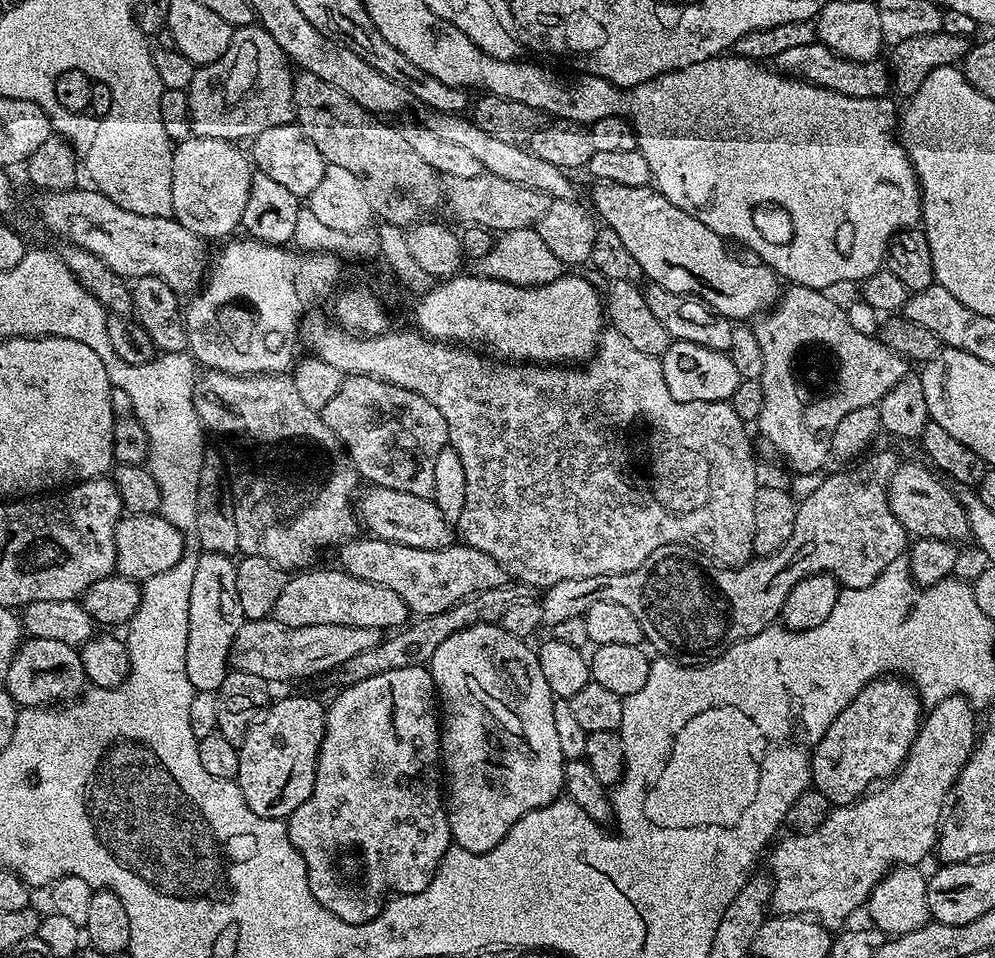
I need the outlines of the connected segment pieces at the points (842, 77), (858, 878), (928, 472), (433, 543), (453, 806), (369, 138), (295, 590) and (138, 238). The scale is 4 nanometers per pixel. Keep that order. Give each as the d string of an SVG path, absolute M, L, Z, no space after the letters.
M822 43L810 46L793 46L790 50L782 50L782 54L772 57L770 64L781 76L795 76L797 80L809 80L828 90L834 90L847 96L883 97L890 88L890 68L883 59L848 60L838 55L830 46Z
M947 696L942 702L931 705L923 717L908 757L894 775L854 803L833 807L818 830L788 834L776 849L773 847L772 857L768 860L774 885L771 907L779 915L810 916L829 930L840 930L851 921L848 919L859 908L861 911L867 905L869 894L887 872L897 866L919 865L919 860L935 849L948 792L976 746L978 724L976 728L975 714L973 705L963 696Z
M901 463L894 470L888 483L888 505L890 510L894 510L894 518L898 518L900 525L912 538L967 541L970 533L966 522L966 512L960 505L960 499L939 475L923 463L921 464Z
M372 486L367 490L369 492L361 491L358 496L358 520L372 531L369 533L375 539L414 546L418 550L438 550L453 544L453 525L442 514L442 510L438 510L435 500L389 488Z
M475 624L466 630L458 630L458 634L450 634L438 650L434 650L430 661L430 671L436 683L436 695L439 707L442 709L442 735L440 737L440 751L442 753L442 768L446 773L446 811L448 825L452 831L452 838L457 848L465 848L471 852L489 852L506 838L510 826L518 822L530 810L538 810L542 806L551 804L564 792L565 758L558 743L558 730L554 726L554 697L550 686L546 686L546 678L542 674L542 666L538 666L538 658L533 649L528 649L523 639L511 636L499 624Z
M297 71L292 77L292 110L295 123L327 165L344 167L362 182L372 213L381 221L411 226L425 219L431 208L441 207L442 184L438 173L422 162L405 131L367 112L354 98L346 98L338 86L330 86L330 82L322 82L322 78L309 72Z
M336 566L320 567L297 571L288 579L276 603L274 619L279 624L295 628L321 624L399 630L409 623L410 613L406 602L402 602L402 598L398 598L394 590L386 590L386 586L378 586L374 582L354 578L350 573Z
M77 186L66 192L41 191L36 200L36 212L40 220L56 236L61 236L69 245L81 248L94 254L95 258L101 259L114 272L123 278L135 278L137 276L161 276L167 284L171 284L177 290L201 287L202 277L206 272L206 256L204 260L205 241L198 234L186 230L172 216L154 218L134 214L130 210L122 210L110 198L106 198L95 187Z

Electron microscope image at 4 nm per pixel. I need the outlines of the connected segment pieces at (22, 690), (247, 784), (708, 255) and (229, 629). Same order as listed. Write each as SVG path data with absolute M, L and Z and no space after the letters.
M51 638L25 639L10 662L6 686L10 698L21 709L43 708L79 697L86 688L79 651L66 646L66 642L54 642Z
M284 696L280 701L269 703L259 720L250 726L246 738L238 745L240 761L235 781L240 785L242 798L254 814L271 820L284 820L291 816L306 798L310 798L310 790L314 790L316 763L320 753L320 743L324 737L324 721L326 708L312 696Z
M605 180L591 186L595 215L622 238L626 250L634 254L634 262L651 283L666 286L674 294L696 296L733 322L751 321L780 299L781 277L767 264L743 264L731 256L724 237L710 230L710 226L702 226L686 210L678 210L655 187L618 186Z
M197 555L194 583L190 586L190 616L186 638L186 674L196 692L219 693L230 671L228 655L234 634L238 634L244 621L244 611L236 593L236 574L210 572L210 560Z

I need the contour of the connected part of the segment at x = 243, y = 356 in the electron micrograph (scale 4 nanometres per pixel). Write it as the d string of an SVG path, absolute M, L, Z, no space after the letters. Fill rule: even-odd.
M251 238L236 239L229 239L223 245L225 248L213 260L211 257L206 283L202 290L193 295L197 296L189 304L187 301L183 309L188 348L197 365L204 367L205 364L205 369L214 372L235 376L283 373L287 369L284 367L293 363L292 351L295 350L296 344L298 348L300 322L306 309L312 306L307 304L312 304L323 296L333 295L332 287L340 280L341 261L331 254L293 250L288 246L264 244L261 240Z

